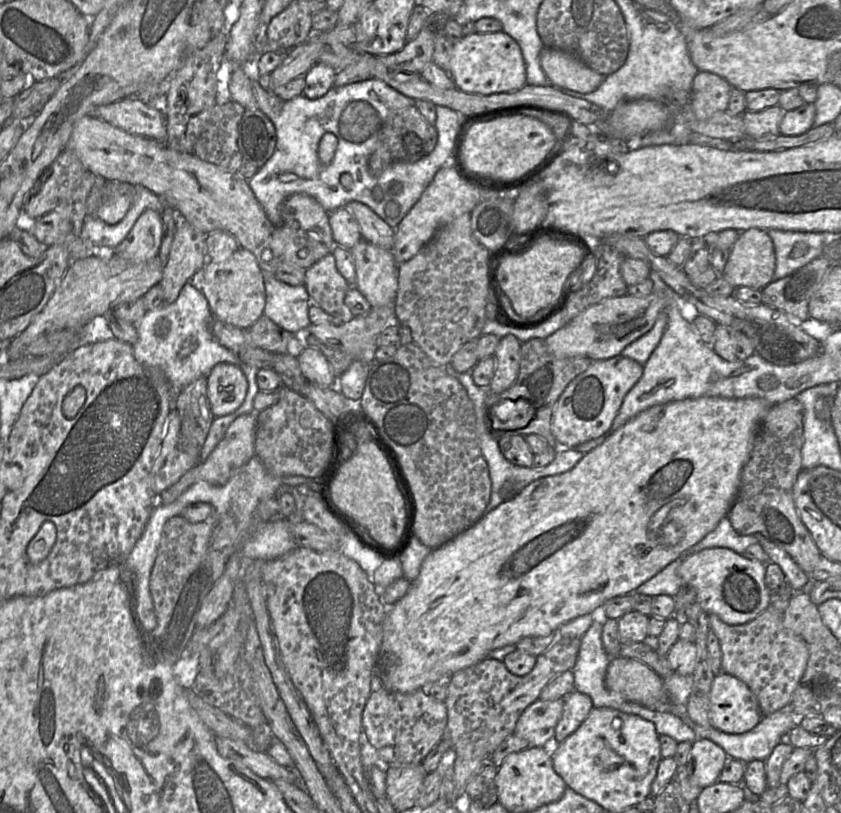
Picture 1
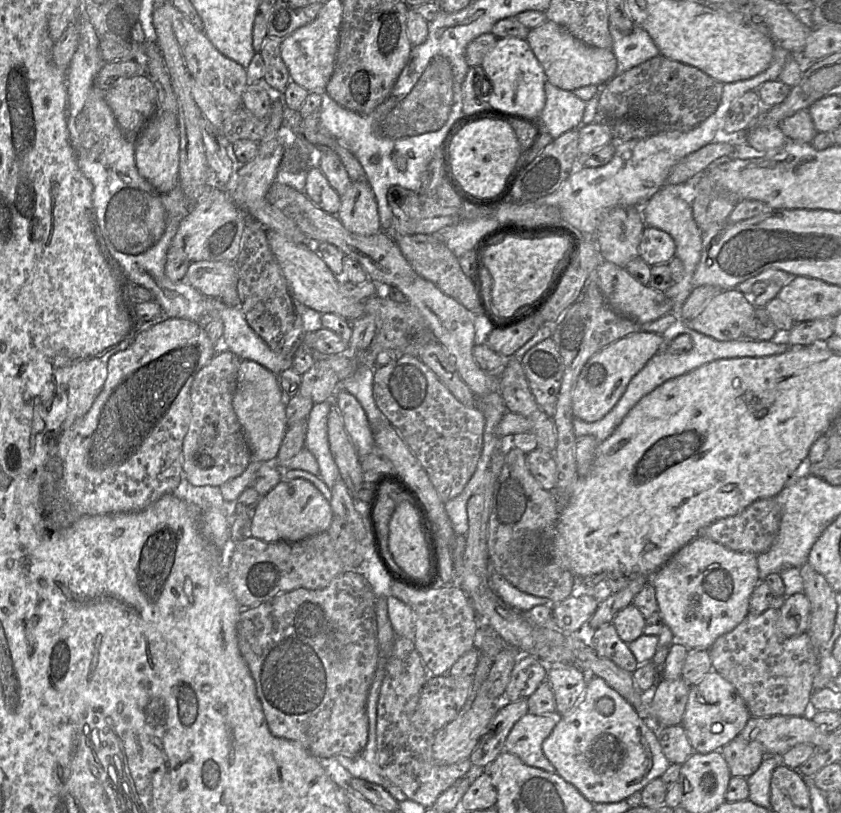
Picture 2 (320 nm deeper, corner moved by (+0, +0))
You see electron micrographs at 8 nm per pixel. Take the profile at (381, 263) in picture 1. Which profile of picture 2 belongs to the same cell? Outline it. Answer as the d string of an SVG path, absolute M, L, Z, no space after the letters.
M367 180L351 182L340 201L337 217L346 229L362 236L382 231L378 204Z

